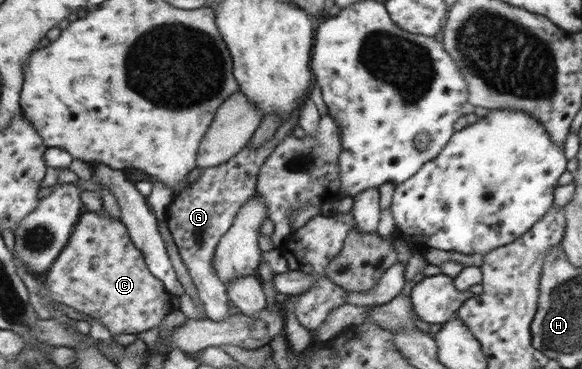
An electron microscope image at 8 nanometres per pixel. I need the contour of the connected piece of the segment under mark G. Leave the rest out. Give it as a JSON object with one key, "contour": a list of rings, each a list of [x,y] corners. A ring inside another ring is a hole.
{"contour":[[[275,137],[266,140],[262,146],[244,146],[236,156],[224,164],[202,169],[200,180],[193,181],[181,194],[173,197],[167,210],[168,228],[171,231],[178,252],[197,288],[206,318],[215,322],[226,321],[231,307],[225,284],[218,280],[214,270],[214,251],[222,235],[226,234],[238,209],[256,194],[260,167],[275,149]]]}

